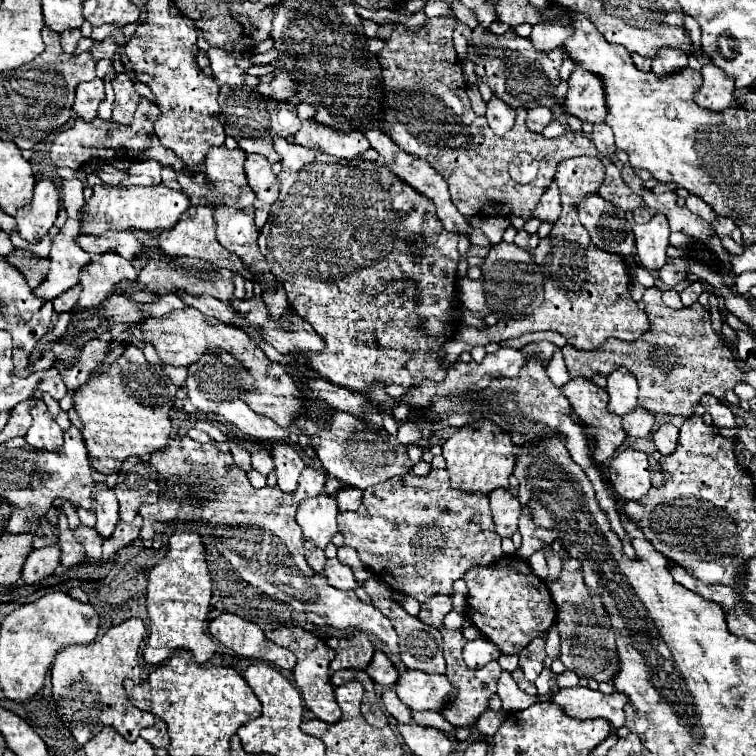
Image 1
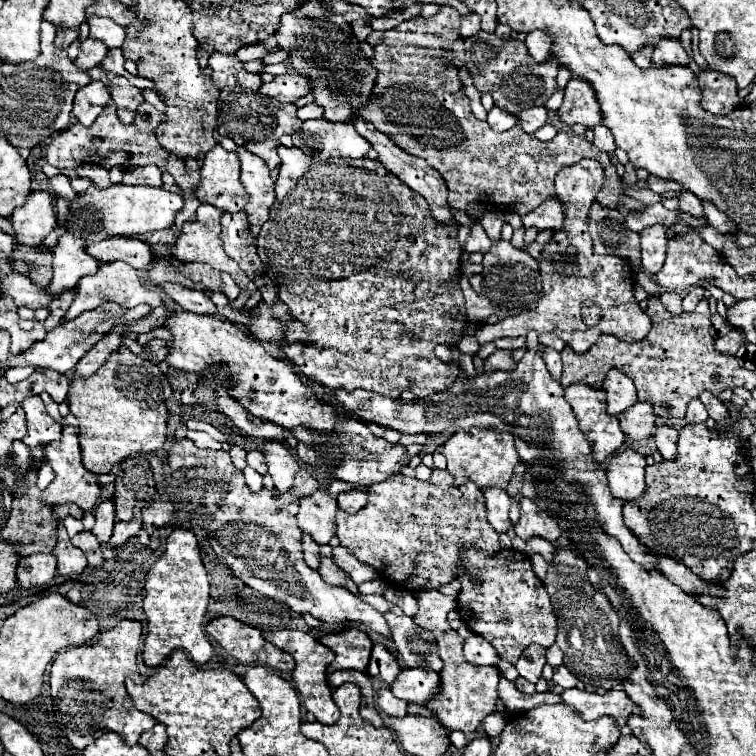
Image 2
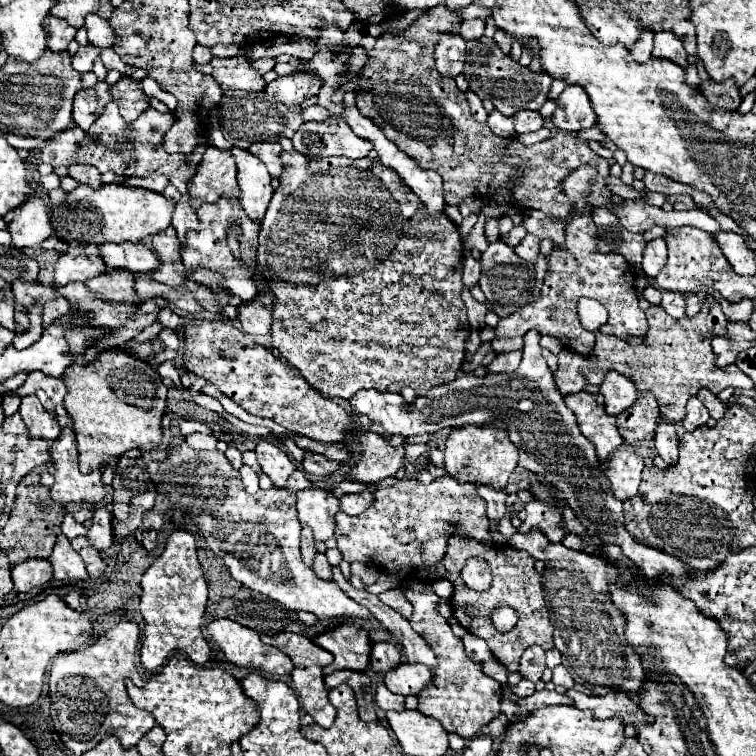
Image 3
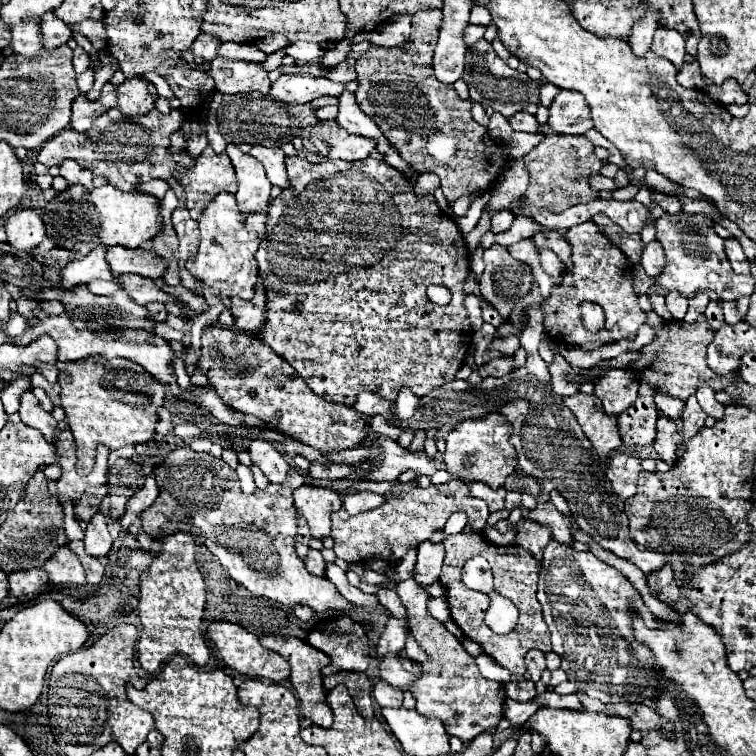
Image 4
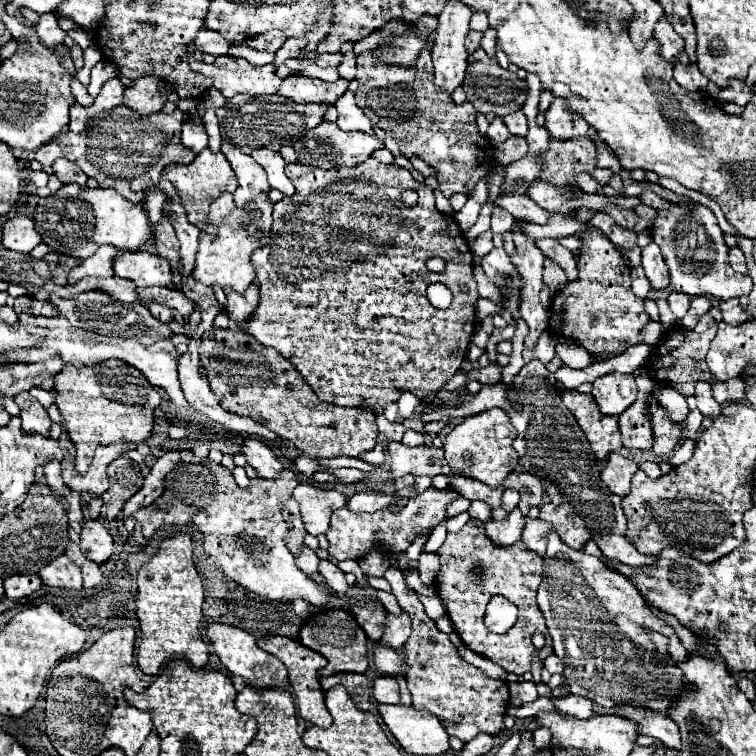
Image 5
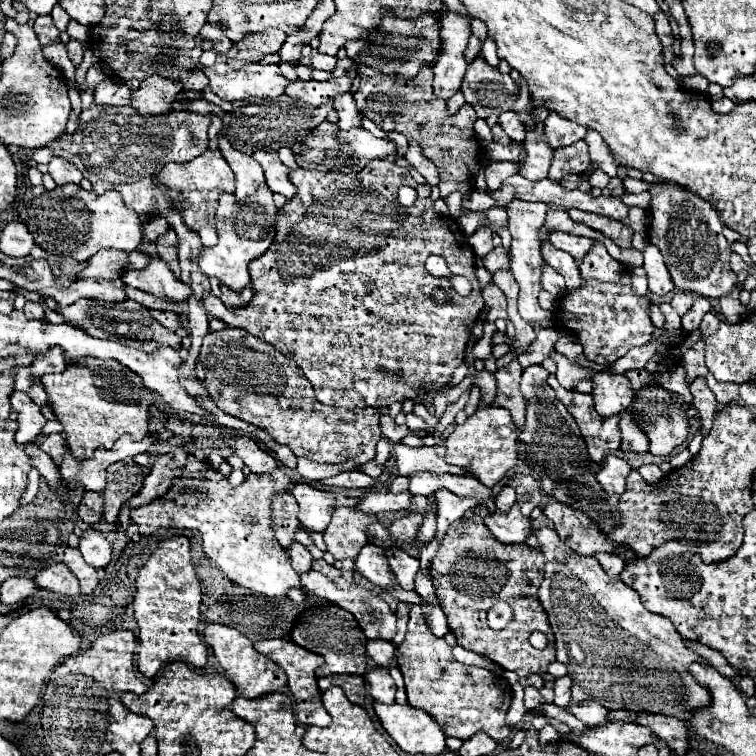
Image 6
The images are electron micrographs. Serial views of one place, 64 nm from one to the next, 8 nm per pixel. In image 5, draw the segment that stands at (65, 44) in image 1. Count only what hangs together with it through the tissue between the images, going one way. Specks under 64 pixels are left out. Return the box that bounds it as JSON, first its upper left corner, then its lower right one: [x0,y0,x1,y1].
[36,14,66,48]

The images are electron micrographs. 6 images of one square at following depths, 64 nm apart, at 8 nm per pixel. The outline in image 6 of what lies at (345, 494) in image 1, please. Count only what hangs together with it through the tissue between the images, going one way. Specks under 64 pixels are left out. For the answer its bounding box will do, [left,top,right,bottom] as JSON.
[358,492,412,514]

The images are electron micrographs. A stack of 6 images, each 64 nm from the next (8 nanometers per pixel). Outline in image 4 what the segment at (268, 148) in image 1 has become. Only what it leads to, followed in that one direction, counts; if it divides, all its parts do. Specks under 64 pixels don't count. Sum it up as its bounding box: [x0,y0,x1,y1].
[250,146,288,188]

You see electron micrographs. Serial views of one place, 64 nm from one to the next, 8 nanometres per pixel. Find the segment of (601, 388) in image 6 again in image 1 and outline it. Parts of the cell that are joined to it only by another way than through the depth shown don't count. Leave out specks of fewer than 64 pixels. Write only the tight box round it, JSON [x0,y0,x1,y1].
[606,368,638,416]

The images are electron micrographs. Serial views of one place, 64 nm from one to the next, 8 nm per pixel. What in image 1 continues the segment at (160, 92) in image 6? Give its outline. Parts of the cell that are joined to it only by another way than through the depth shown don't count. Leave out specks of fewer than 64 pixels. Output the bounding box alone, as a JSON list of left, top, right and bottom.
[112,74,140,124]

